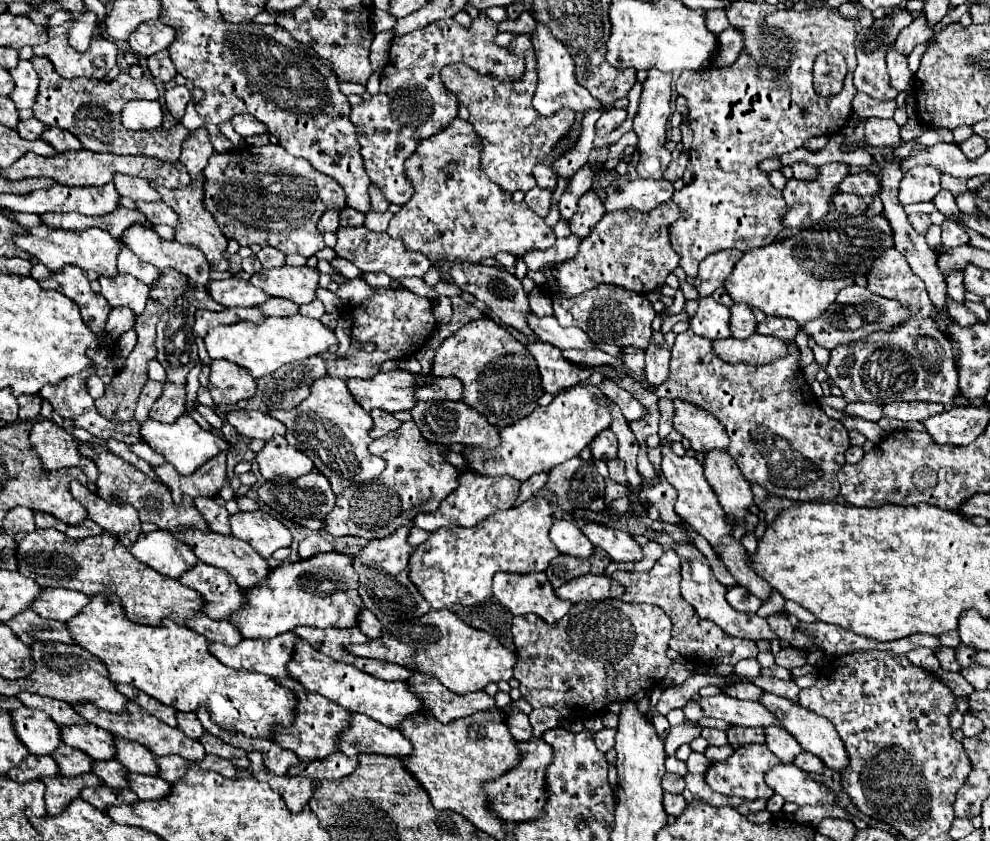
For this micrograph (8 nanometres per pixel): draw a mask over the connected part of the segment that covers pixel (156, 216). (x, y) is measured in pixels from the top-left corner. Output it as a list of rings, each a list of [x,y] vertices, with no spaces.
[[[136,202],[138,210],[152,222],[152,224],[168,224],[176,226],[176,212],[168,208],[164,202]]]

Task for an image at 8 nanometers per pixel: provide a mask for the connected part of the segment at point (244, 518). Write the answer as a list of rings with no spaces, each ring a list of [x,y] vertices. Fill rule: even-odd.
[[[238,512],[232,516],[232,534],[248,542],[260,556],[270,558],[274,550],[292,544],[290,530],[274,516],[258,512]]]

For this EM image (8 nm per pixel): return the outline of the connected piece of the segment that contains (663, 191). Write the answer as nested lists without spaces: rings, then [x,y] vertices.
[[[618,178],[610,184],[610,188],[606,190],[606,200],[604,200],[604,208],[608,212],[614,210],[640,210],[640,212],[648,212],[652,208],[656,208],[658,204],[670,200],[674,194],[674,186],[670,180],[624,180]]]

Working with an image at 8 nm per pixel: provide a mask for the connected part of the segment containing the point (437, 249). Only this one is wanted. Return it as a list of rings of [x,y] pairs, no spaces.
[[[456,118],[450,126],[420,142],[416,152],[406,162],[406,176],[414,186],[412,198],[402,206],[398,214],[390,220],[388,234],[398,236],[408,252],[420,252],[430,258],[432,266],[440,270],[444,284],[454,284],[448,278],[448,266],[452,262],[480,262],[482,258],[496,256],[500,250],[522,258],[530,250],[546,250],[554,244],[554,232],[544,224],[540,216],[536,216],[524,202],[514,204],[510,194],[504,194],[494,182],[488,180],[484,170],[480,168],[480,138],[476,138],[476,130],[470,122]]]

